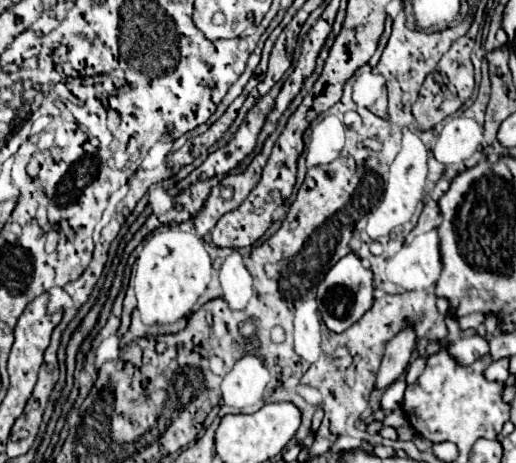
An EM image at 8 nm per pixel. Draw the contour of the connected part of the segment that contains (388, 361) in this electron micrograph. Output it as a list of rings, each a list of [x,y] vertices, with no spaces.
[[[406,325],[406,329],[402,329],[402,333],[394,335],[394,339],[386,345],[386,353],[384,353],[384,359],[382,359],[378,377],[376,377],[378,389],[388,387],[406,371],[414,345],[416,345],[416,333],[414,333],[412,325]]]

